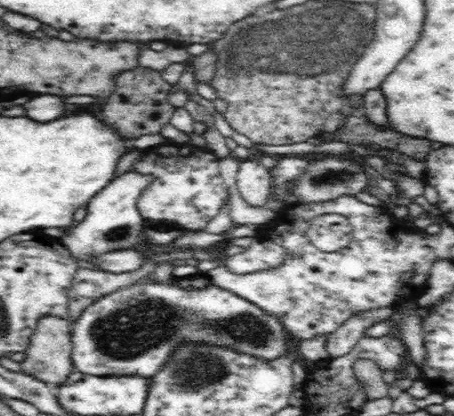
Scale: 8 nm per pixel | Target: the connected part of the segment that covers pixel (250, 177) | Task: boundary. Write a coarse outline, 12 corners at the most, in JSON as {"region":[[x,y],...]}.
{"region":[[239,161],[235,178],[245,201],[264,207],[268,170]]}

